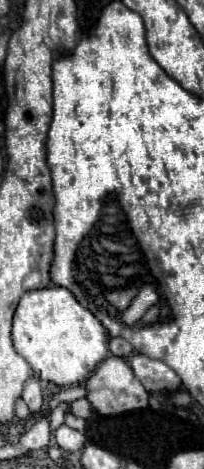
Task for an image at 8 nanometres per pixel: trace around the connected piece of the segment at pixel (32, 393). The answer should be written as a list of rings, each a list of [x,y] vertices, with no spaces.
[[[31,378],[27,384],[25,384],[25,390],[23,390],[23,400],[29,408],[31,414],[43,414],[43,408],[45,408],[45,402],[43,402],[43,392],[41,392],[41,386],[35,378]]]

